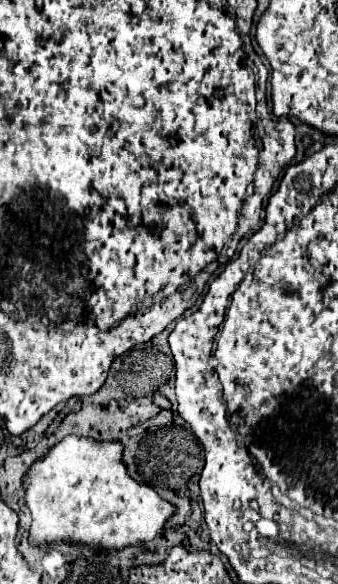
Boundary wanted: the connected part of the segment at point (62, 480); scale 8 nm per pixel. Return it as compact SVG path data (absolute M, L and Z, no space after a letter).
M66 436L48 452L44 458L36 460L26 476L24 476L24 490L26 490L26 506L32 512L30 524L30 544L34 546L50 546L50 544L84 544L90 546L94 552L98 550L124 550L128 546L144 546L146 542L164 534L168 518L176 514L176 506L164 500L152 486L136 482L130 474L126 464L122 462L122 442L100 442L86 436Z

